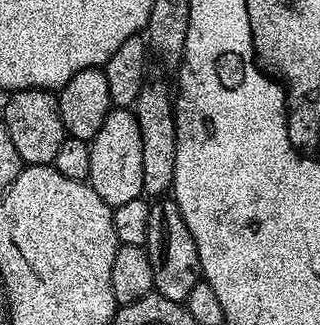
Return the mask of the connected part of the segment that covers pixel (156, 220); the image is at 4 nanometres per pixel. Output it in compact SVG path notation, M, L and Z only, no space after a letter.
M157 198L150 203L147 238L143 247L151 258L153 291L163 294L163 298L185 301L195 282L202 279L202 274L199 250L195 250L195 238L191 238L191 230L187 230L187 222L183 222L183 214L179 214L176 200Z

